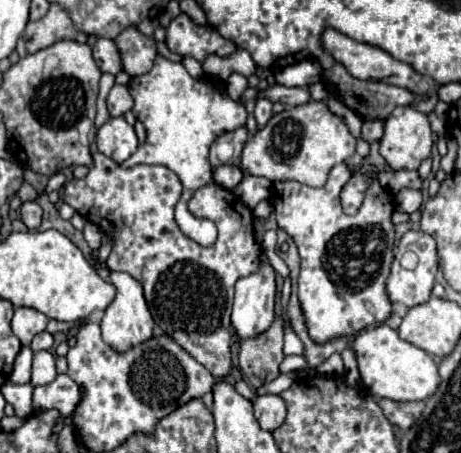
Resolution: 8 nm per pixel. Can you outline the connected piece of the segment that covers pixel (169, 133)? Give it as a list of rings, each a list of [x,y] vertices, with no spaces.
[[[157,55],[155,65],[153,65],[153,69],[151,69],[147,75],[143,75],[143,77],[131,77],[131,81],[129,81],[127,87],[129,87],[131,95],[133,95],[133,101],[135,101],[133,113],[135,113],[135,117],[145,125],[145,129],[147,129],[147,139],[145,139],[145,141],[137,147],[137,151],[135,151],[127,161],[123,161],[121,165],[123,165],[123,167],[133,167],[133,165],[139,165],[139,163],[147,163],[147,165],[165,165],[165,167],[169,167],[171,171],[175,171],[175,175],[181,179],[181,183],[183,183],[183,187],[185,187],[181,199],[179,199],[179,203],[177,203],[177,209],[175,209],[175,221],[177,221],[177,225],[181,227],[181,231],[183,231],[187,237],[191,237],[191,239],[197,241],[199,245],[211,245],[211,243],[215,241],[215,237],[217,237],[215,223],[209,221],[209,219],[203,219],[203,217],[195,217],[195,215],[187,209],[187,203],[189,203],[189,199],[193,197],[195,189],[199,189],[199,187],[203,187],[203,185],[207,185],[207,183],[213,181],[213,179],[211,179],[211,165],[209,165],[209,159],[207,159],[207,157],[209,157],[209,147],[211,147],[211,143],[213,143],[219,135],[223,135],[223,133],[227,133],[227,131],[233,131],[233,129],[237,129],[239,125],[245,125],[245,119],[247,119],[245,107],[229,97],[225,85],[223,85],[223,87],[221,87],[221,85],[215,85],[215,83],[207,81],[205,77],[195,79],[195,77],[191,77],[191,75],[187,73],[187,69],[185,69],[181,63],[173,63],[173,61],[169,61],[169,59],[161,57],[161,55]]]

